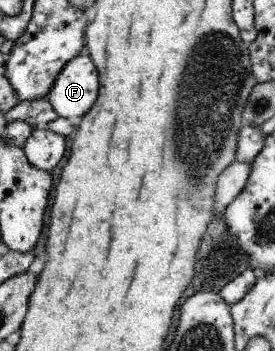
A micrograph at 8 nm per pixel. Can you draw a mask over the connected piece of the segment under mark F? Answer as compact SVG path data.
M76 55L60 71L48 101L60 118L76 119L88 113L98 97L98 73L88 55Z

